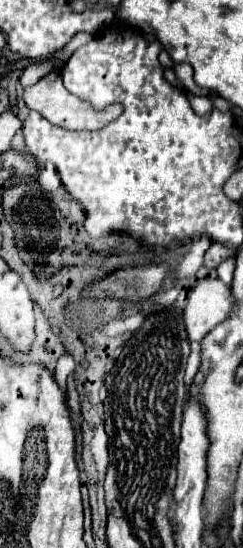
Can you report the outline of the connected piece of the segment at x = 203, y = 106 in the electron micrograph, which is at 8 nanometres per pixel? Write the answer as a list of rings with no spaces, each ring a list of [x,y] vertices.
[[[185,92],[185,94],[187,94],[187,98],[189,98],[189,102],[191,102],[191,106],[193,106],[193,110],[195,110],[197,114],[207,114],[207,112],[213,110],[213,104],[211,104],[209,98],[193,96],[191,92]]]

